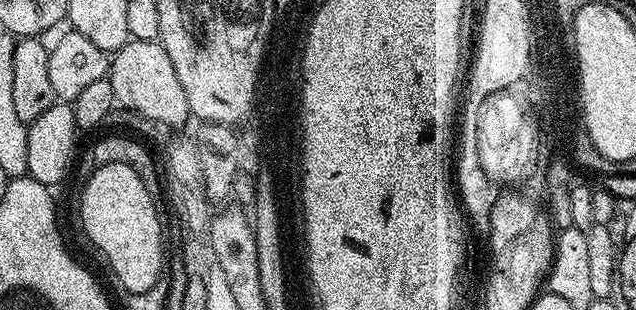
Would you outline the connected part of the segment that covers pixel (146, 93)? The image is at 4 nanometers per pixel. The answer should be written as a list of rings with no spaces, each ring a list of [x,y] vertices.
[[[129,40],[121,50],[111,55],[107,78],[110,80],[110,88],[114,88],[114,100],[119,109],[133,110],[164,126],[180,126],[184,121],[189,121],[186,92],[182,92],[178,72],[174,72],[174,64],[170,64],[170,56],[166,56],[166,48],[159,41]]]

